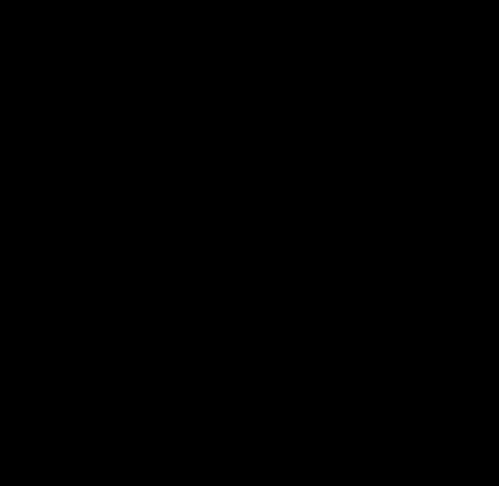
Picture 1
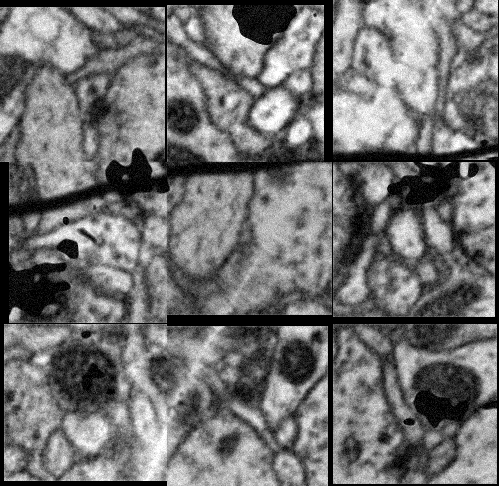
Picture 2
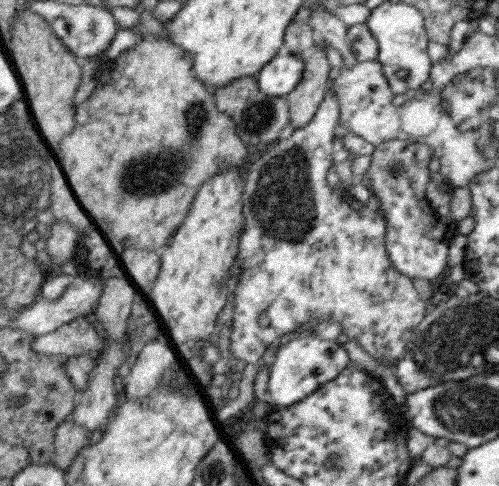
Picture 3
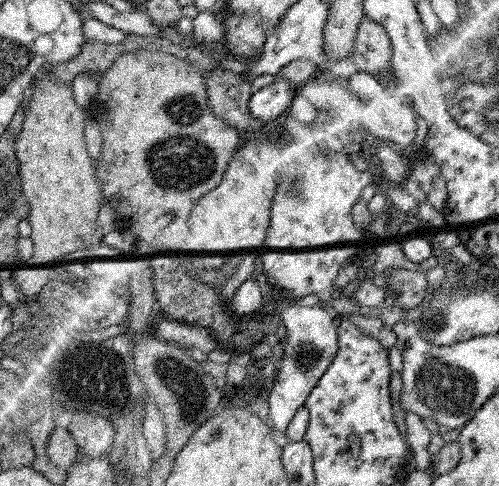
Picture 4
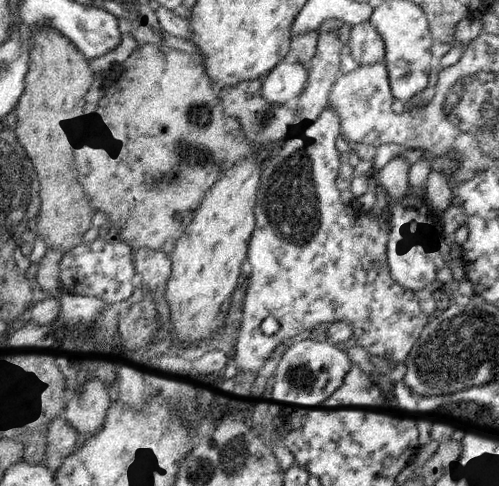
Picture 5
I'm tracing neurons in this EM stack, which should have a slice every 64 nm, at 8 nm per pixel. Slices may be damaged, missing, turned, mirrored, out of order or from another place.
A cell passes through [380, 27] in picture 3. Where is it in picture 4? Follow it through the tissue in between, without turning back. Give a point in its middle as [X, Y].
[489, 187]

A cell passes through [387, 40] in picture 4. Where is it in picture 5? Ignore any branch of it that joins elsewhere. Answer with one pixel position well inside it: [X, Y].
[367, 47]

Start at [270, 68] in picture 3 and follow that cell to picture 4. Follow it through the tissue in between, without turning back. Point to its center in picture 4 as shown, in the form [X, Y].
[270, 103]

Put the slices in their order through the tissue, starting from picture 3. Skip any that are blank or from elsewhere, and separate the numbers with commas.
3, 5, 2, 4

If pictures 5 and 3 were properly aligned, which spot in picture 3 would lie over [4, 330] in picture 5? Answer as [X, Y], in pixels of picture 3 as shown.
[14, 311]

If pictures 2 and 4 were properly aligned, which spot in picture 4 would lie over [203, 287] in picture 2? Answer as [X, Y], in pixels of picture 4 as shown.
[212, 287]

